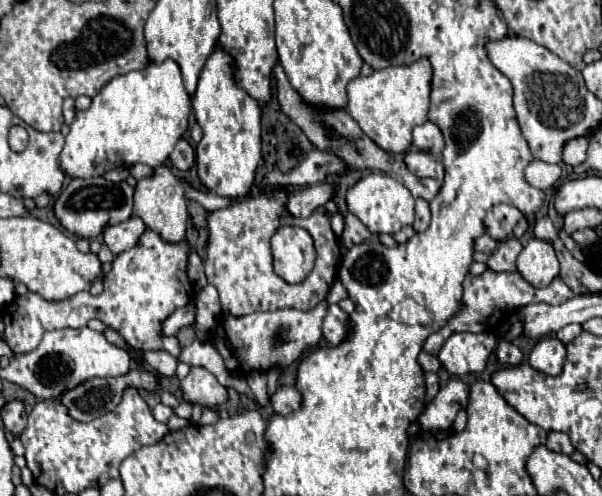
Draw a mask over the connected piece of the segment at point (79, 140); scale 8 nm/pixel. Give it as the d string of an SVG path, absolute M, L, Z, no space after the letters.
M165 59L159 65L149 63L143 71L119 75L111 79L97 97L93 97L87 111L77 113L59 157L61 169L69 177L87 179L103 175L117 165L163 165L179 137L187 131L189 113L191 95L187 93L181 69L173 59Z

